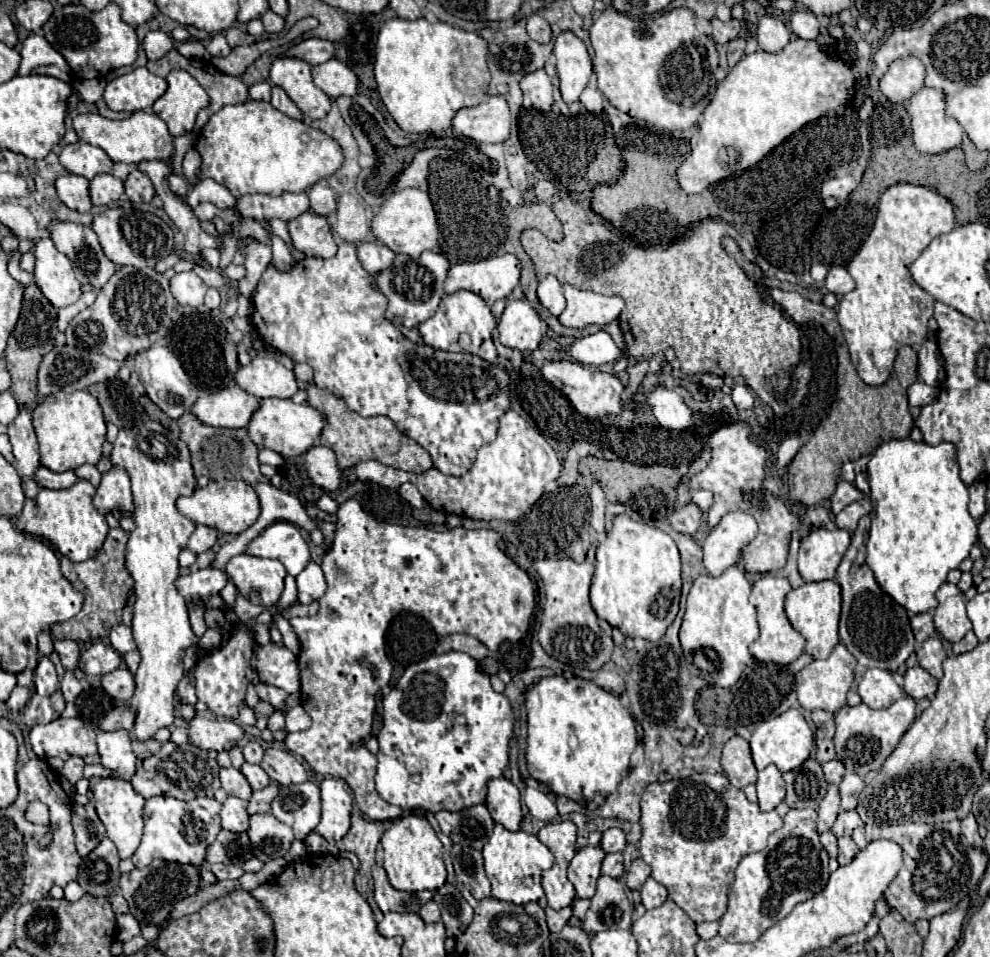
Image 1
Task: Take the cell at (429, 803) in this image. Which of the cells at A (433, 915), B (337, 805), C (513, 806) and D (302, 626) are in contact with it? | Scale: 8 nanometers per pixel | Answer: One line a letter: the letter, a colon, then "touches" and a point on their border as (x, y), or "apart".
A: apart
B: apart
C: touches (487, 784)
D: touches (377, 790)

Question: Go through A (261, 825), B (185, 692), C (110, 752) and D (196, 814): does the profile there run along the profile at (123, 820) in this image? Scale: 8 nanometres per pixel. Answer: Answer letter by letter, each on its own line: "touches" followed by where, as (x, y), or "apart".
A: apart
B: apart
C: touches (123, 778)
D: touches (142, 828)

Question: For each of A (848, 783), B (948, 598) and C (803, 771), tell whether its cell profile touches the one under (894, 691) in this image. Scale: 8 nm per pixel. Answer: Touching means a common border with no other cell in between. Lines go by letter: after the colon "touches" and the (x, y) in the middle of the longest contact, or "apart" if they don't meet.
A: apart
B: apart
C: apart

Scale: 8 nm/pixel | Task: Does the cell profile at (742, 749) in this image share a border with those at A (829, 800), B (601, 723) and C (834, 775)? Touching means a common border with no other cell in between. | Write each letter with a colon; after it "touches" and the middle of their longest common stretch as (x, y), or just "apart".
A: apart
B: apart
C: apart

